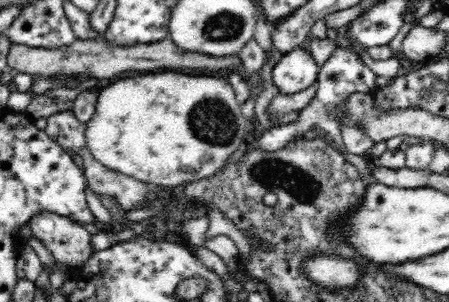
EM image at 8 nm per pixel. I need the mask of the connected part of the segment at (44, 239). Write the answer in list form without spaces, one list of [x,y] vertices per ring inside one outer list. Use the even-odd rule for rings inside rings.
[[[49,211],[36,212],[28,220],[28,225],[55,260],[70,268],[81,266],[92,253],[90,233],[69,217]]]

